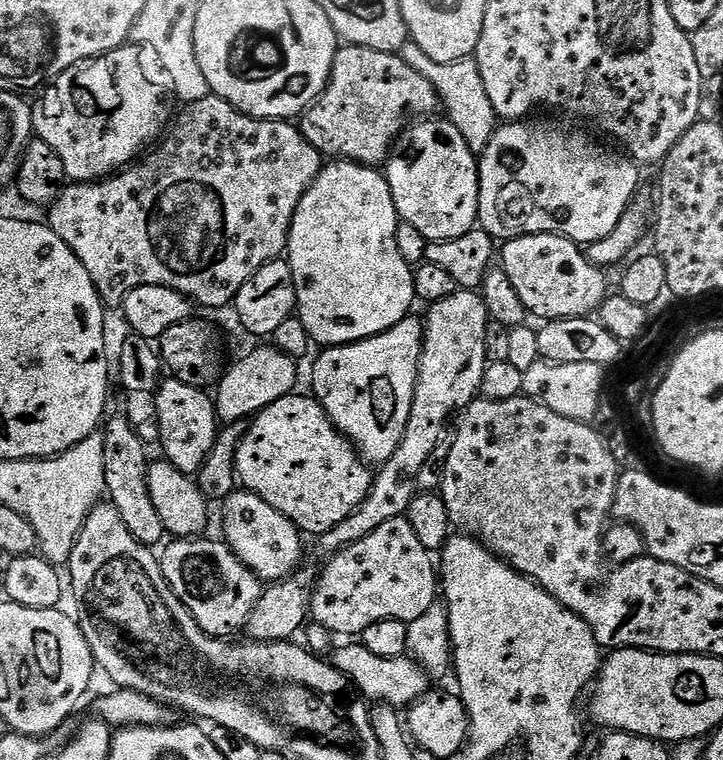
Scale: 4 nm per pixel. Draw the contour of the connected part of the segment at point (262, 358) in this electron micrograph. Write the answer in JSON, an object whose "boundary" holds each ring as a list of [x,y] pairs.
{"boundary":[[[275,346],[256,348],[241,360],[227,365],[214,388],[216,414],[225,425],[255,417],[266,406],[293,395],[296,388],[297,361]]]}

